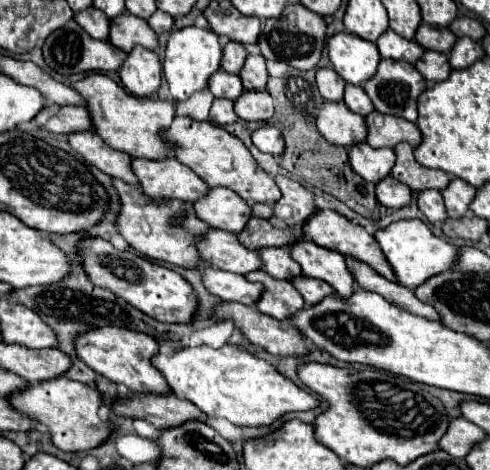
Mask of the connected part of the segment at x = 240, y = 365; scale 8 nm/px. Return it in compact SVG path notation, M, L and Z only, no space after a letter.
M231 343L221 349L187 347L173 357L159 353L153 357L153 365L163 373L177 397L191 401L209 417L223 417L239 427L269 427L285 413L309 411L321 405L315 395L283 377L271 363Z

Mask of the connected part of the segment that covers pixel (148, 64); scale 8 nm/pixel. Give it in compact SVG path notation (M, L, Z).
M133 47L119 69L123 87L135 97L151 97L161 85L161 63L155 51Z

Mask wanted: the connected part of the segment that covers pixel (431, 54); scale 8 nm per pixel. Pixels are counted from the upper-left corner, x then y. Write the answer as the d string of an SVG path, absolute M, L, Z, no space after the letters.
M425 51L423 57L415 63L415 67L429 81L443 81L451 73L449 59L441 51Z

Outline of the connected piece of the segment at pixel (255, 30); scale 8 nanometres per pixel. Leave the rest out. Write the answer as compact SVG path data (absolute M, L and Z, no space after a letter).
M219 3L215 9L205 7L203 15L219 37L227 37L237 43L257 43L261 21L257 17L241 15L231 3Z

